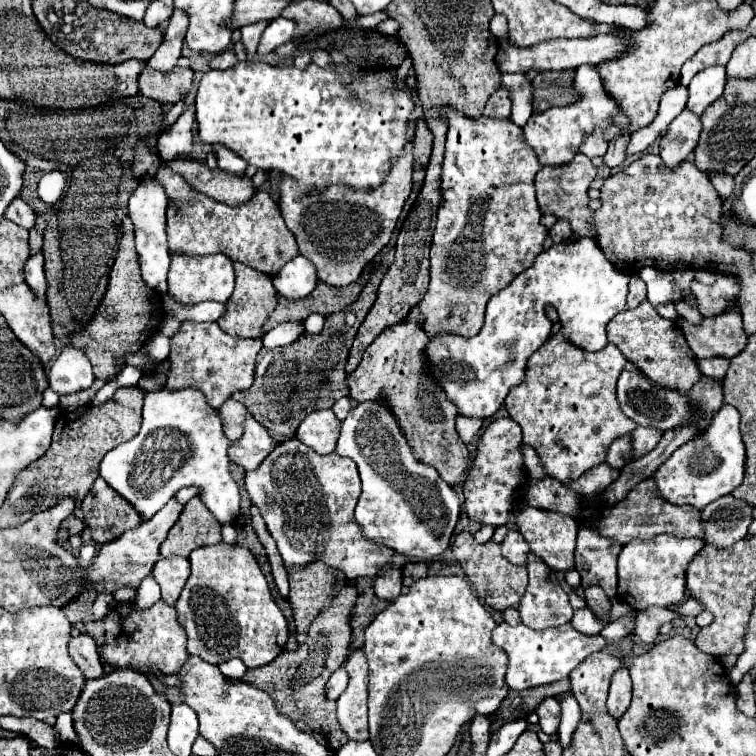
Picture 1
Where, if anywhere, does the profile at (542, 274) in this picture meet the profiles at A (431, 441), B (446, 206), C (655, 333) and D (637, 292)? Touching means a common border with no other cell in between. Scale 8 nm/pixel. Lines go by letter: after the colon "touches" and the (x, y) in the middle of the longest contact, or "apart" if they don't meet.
A: touches (436, 380)
B: touches (486, 305)
C: touches (615, 315)
D: touches (627, 292)

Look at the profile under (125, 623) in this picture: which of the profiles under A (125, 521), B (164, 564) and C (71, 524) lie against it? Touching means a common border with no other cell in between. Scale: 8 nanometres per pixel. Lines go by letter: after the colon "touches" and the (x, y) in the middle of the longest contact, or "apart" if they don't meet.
A: apart
B: touches (166, 604)
C: apart

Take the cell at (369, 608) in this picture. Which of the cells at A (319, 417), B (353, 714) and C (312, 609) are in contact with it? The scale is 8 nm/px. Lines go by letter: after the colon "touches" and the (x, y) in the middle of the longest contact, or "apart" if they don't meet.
A: apart
B: touches (355, 651)
C: apart

